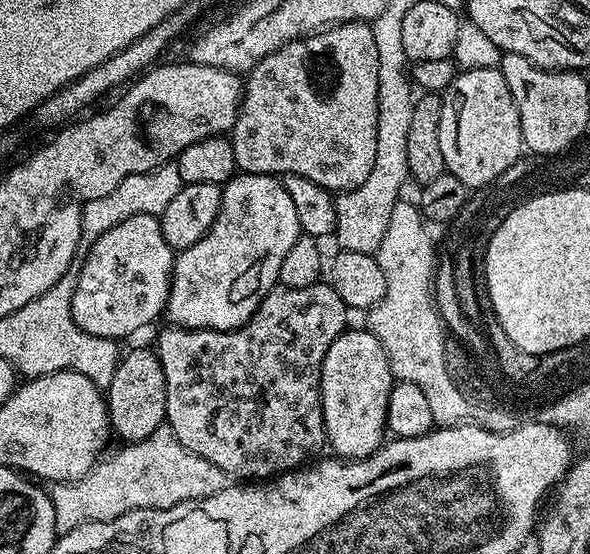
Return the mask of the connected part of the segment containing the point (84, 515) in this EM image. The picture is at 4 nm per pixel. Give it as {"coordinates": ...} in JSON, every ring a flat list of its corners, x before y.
{"coordinates":[[154,448,150,460,142,460,139,464,134,460,106,459,99,459,84,478,58,482,51,487,54,489,49,489,58,536,93,520,118,520,120,514,137,508,171,508,185,500,203,500,212,494,220,494,220,490,228,487,224,470,212,466,212,462,192,454,187,448]]}

